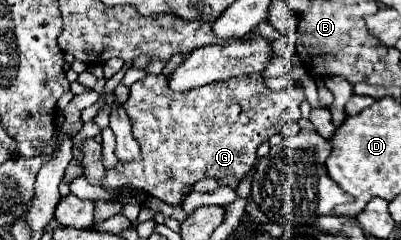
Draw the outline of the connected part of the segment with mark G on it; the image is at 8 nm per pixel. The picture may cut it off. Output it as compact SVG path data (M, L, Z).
M260 74L238 76L228 82L216 82L200 86L188 92L170 90L166 76L146 76L144 80L130 86L130 98L124 108L132 118L132 132L140 144L140 158L134 162L118 162L112 170L104 174L100 186L106 190L134 188L148 196L160 198L166 204L180 206L186 192L204 178L218 180L220 186L236 188L242 178L252 170L256 162L256 148L266 142L272 134L278 134L284 124L300 120L300 102L304 100L302 90L268 90Z

